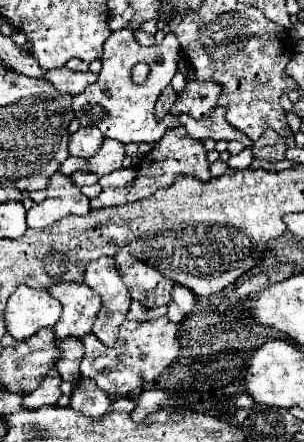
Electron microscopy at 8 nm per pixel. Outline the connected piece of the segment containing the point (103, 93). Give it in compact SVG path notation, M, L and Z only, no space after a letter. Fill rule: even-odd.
M119 29L109 35L103 49L105 49L101 57L103 69L99 73L99 79L87 85L87 89L81 95L73 97L73 113L75 113L75 119L81 123L81 127L97 127L105 137L117 139L121 143L151 143L151 141L159 141L169 125L171 127L183 125L187 127L187 133L197 141L205 141L205 139L239 141L245 147L251 147L251 139L227 123L223 107L217 107L213 117L205 121L197 121L185 115L171 115L171 113L163 121L155 119L155 113L153 113L155 101L163 93L163 89L171 83L173 75L177 73L177 63L181 59L181 47L173 33L165 35L165 41L161 47L159 45L141 47L135 41L133 33L129 33L129 29ZM139 61L147 61L147 65L151 67L151 73L145 83L135 85L131 81L131 69Z

